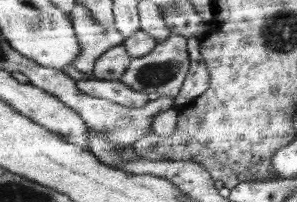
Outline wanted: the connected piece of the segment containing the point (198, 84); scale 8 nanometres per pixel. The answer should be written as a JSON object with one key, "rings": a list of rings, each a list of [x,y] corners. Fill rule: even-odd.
{"rings":[[[187,35],[187,52],[189,53],[190,65],[188,75],[186,75],[186,79],[176,98],[176,106],[178,107],[189,105],[209,87],[209,69],[202,59],[203,55],[200,53],[199,45],[200,39]]]}

